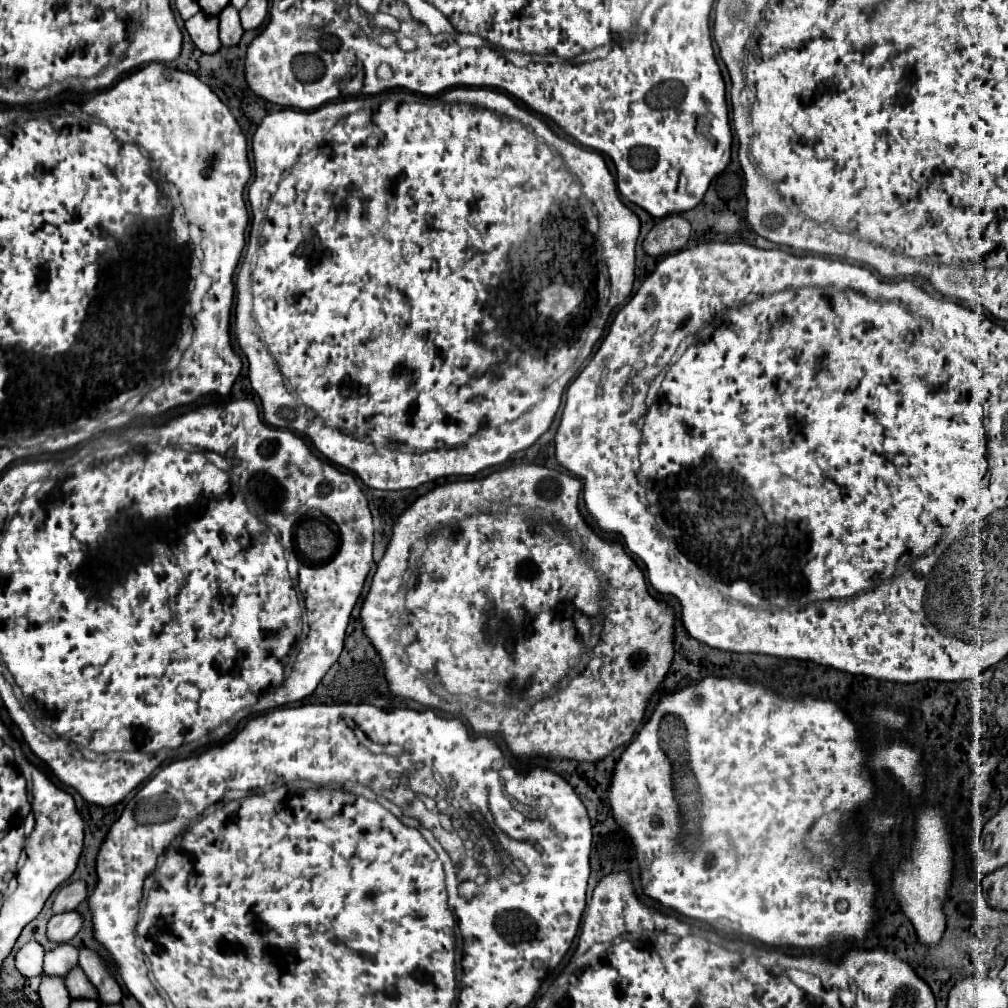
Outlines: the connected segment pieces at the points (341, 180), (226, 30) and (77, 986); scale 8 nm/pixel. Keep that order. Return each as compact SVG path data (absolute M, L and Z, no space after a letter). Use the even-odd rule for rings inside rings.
M450 89L438 97L430 97L430 99L422 99L428 103L420 103L416 95L408 95L408 91L386 91L382 95L378 95L380 101L380 109L378 109L378 101L372 101L372 97L354 97L348 101L338 101L338 103L328 103L328 107L316 109L316 111L296 111L296 109L282 109L276 113L270 113L262 119L260 127L254 133L252 139L252 151L254 151L254 181L248 189L248 199L252 211L251 231L247 245L246 254L243 257L240 273L237 275L235 282L236 306L234 315L236 315L236 327L234 327L234 335L236 335L236 343L240 345L242 353L248 359L248 377L250 377L250 385L256 391L256 395L262 401L262 415L266 424L272 425L280 429L290 429L302 435L306 439L310 439L310 443L318 453L324 455L327 461L340 465L352 473L356 473L364 485L372 487L372 489L388 489L388 491L398 491L398 489L414 489L422 483L428 481L436 481L440 477L450 477L450 475L476 475L482 469L494 467L494 465L502 465L506 463L514 453L528 449L542 433L548 431L554 415L556 415L561 401L562 391L573 378L584 368L589 360L594 343L598 339L602 339L606 332L606 326L610 318L610 314L620 305L624 303L624 299L632 293L632 283L634 283L634 265L636 265L636 241L640 235L640 219L622 203L618 189L616 189L616 181L610 175L604 157L598 151L580 147L556 135L546 121L542 121L538 115L534 115L532 111L520 107L510 95L500 93L500 91L492 91L492 89ZM376 109L378 109L378 125L380 125L380 133L384 133L384 141L378 141L378 125L376 125ZM602 267L608 267L608 275L610 275L610 299L606 299L606 287L608 281L602 275Z
M228 5L228 9L224 9L224 13L220 13L220 39L224 47L232 47L238 45L244 29L240 25L240 15L236 13L236 9L232 9L232 5Z
M80 967L72 969L64 983L70 993L70 999L96 999L96 989L92 989L92 983L84 977L84 971Z

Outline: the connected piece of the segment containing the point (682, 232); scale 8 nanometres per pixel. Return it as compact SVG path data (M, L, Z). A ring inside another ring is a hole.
M668 215L656 223L644 239L644 251L650 257L668 255L680 251L690 237L690 223L680 215Z

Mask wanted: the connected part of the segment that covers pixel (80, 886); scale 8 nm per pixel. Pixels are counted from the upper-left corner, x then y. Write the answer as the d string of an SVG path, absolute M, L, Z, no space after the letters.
M72 881L68 885L64 885L54 901L52 901L52 911L54 913L66 913L66 911L74 911L84 899L86 899L88 891L86 891L86 883L84 881Z

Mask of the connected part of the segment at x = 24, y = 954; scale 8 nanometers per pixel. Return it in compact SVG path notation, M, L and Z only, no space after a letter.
M30 941L16 953L16 969L24 977L38 977L42 969L42 959L44 959L42 945L36 941Z

